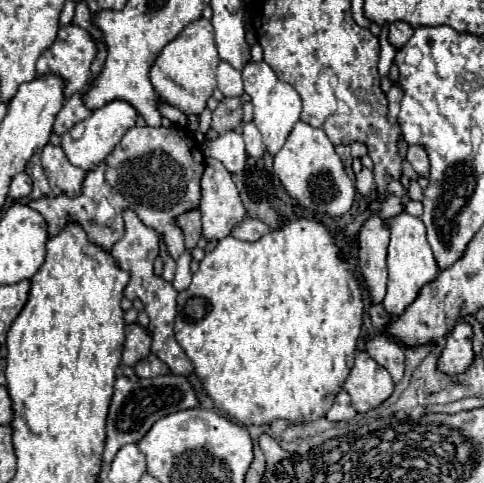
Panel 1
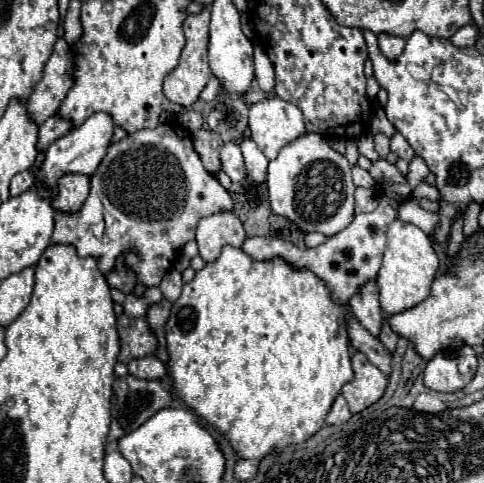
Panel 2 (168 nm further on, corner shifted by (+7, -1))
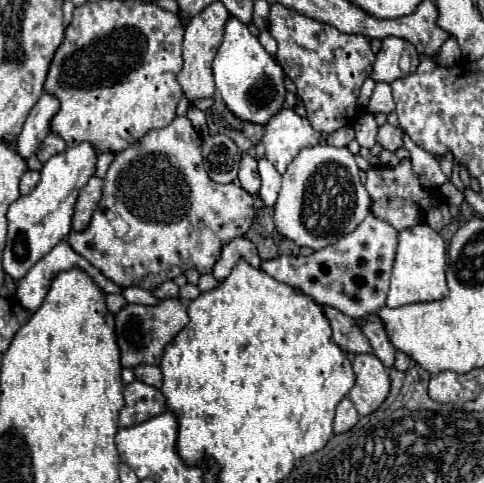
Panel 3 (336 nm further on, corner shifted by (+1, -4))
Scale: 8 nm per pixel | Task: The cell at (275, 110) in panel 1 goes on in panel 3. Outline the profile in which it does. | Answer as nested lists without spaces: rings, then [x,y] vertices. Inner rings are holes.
[[[283,108],[263,126],[261,142],[265,146],[267,160],[271,160],[277,172],[283,174],[287,164],[297,156],[301,148],[321,142],[321,134],[311,128],[307,118],[295,114],[289,108]]]

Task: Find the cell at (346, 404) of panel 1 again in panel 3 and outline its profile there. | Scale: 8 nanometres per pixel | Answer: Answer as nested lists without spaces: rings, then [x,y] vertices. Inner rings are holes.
[[[343,398],[343,400],[339,402],[337,414],[335,414],[335,424],[333,424],[335,434],[341,434],[341,432],[351,430],[357,422],[359,422],[359,414],[357,414],[353,402],[351,402],[349,398]]]

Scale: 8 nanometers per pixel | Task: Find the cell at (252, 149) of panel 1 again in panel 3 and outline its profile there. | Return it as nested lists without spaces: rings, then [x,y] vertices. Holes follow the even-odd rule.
[[[259,158],[257,168],[259,168],[259,176],[261,176],[259,196],[263,198],[263,202],[267,206],[273,206],[277,200],[277,192],[281,188],[281,174],[275,170],[275,166],[267,158]]]

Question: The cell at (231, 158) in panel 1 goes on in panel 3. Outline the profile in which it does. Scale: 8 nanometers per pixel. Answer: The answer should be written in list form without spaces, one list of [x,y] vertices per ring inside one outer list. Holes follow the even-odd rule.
[[[241,154],[241,164],[239,164],[239,182],[249,194],[259,192],[259,172],[255,168],[255,158],[249,154]]]

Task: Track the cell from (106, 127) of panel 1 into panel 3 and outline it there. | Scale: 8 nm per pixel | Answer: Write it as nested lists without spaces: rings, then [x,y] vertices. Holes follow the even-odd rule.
[[[91,142],[69,146],[65,152],[49,158],[41,170],[37,188],[17,198],[7,210],[7,244],[3,250],[3,270],[13,280],[21,280],[27,270],[39,262],[55,244],[59,244],[71,230],[73,206],[79,190],[97,170],[97,150]]]

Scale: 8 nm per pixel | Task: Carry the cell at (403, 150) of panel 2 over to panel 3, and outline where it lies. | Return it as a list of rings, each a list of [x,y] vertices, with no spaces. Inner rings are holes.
[[[391,124],[381,126],[377,134],[377,144],[381,144],[385,150],[391,150],[391,152],[403,148],[403,130]]]

